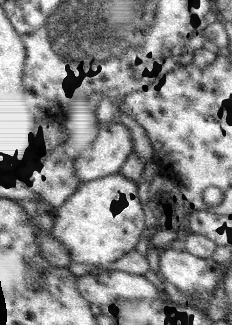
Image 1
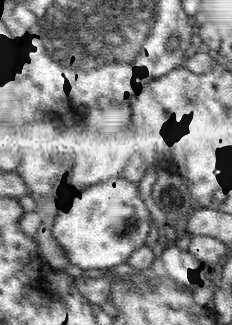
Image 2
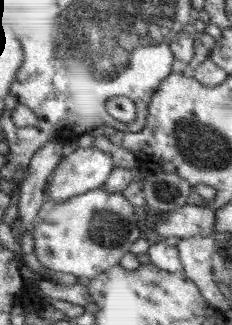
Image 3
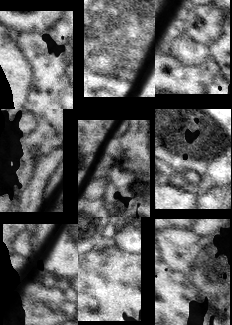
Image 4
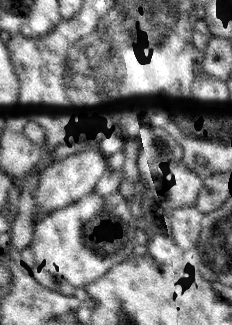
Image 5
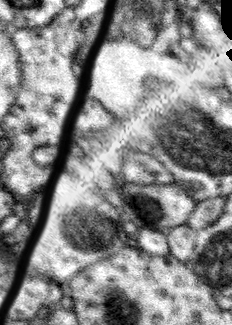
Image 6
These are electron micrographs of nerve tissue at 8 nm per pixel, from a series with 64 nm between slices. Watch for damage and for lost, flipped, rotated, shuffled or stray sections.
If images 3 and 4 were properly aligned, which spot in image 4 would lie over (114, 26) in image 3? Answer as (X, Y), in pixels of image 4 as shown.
(141, 26)

